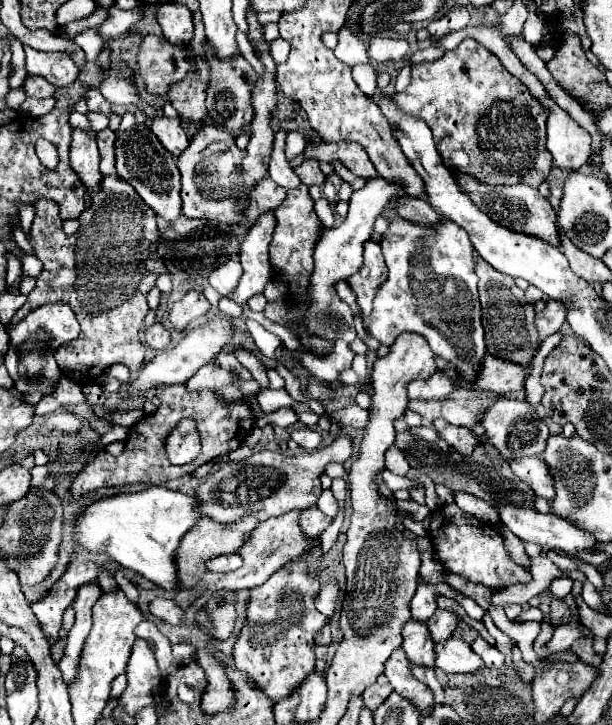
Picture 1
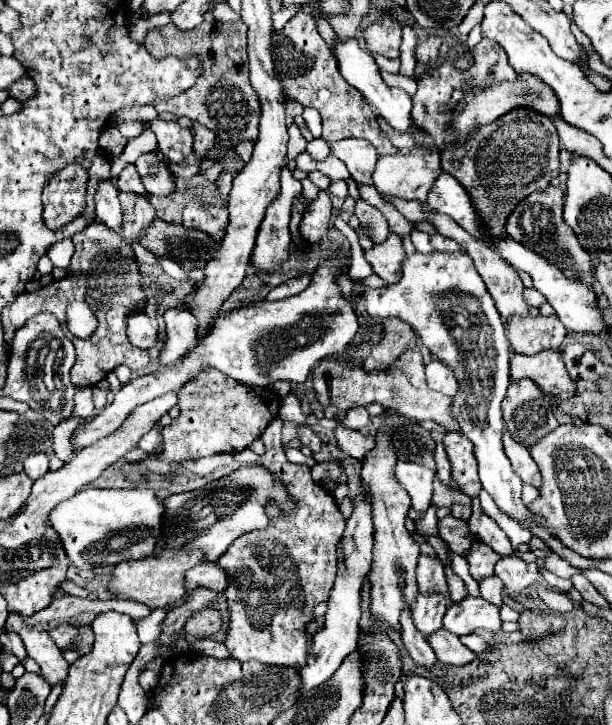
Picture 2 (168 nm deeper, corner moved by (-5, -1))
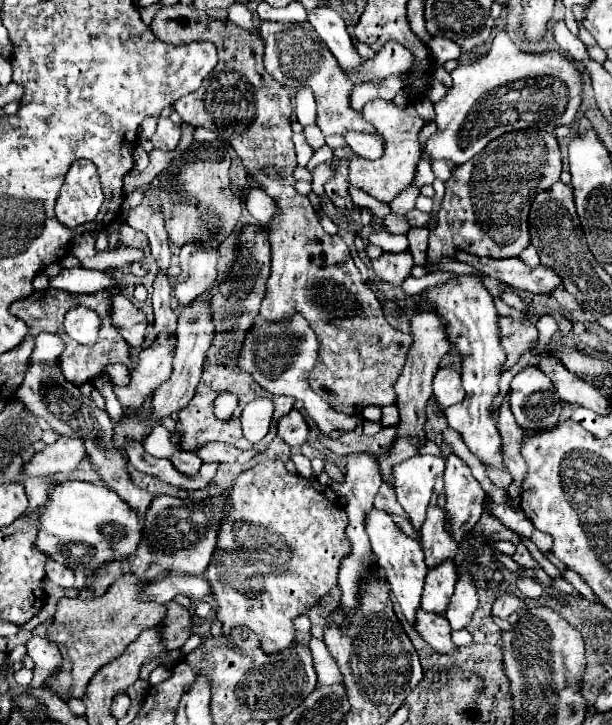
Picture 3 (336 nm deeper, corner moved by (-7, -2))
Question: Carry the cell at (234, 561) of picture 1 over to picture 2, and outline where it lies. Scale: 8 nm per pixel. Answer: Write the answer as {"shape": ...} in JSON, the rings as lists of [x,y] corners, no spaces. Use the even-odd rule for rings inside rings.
{"shape":[[[204,561],[204,563],[192,567],[186,573],[186,589],[188,589],[188,593],[192,593],[196,583],[202,585],[202,587],[214,589],[214,591],[224,591],[224,587],[228,585],[228,575],[224,575],[224,571],[220,571],[220,565],[216,561],[214,563]]]}

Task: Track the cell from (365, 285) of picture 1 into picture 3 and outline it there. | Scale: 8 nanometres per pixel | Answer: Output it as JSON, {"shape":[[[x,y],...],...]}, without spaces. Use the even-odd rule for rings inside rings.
{"shape":[[[384,252],[378,260],[372,260],[372,268],[380,280],[400,286],[410,276],[412,254],[410,252],[400,252],[400,254]]]}

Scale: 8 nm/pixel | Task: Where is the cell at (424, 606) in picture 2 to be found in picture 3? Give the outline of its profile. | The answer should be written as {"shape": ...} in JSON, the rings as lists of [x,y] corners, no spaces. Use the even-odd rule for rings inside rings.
{"shape":[[[452,558],[430,568],[422,592],[422,608],[426,612],[442,614],[450,602],[450,596],[454,594],[456,580],[458,572],[456,572],[456,562]]]}

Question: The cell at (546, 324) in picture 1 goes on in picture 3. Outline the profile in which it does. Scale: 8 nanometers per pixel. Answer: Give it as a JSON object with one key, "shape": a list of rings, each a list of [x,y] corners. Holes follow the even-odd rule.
{"shape":[[[504,316],[498,320],[498,332],[502,334],[502,346],[506,352],[506,364],[502,366],[504,370],[512,368],[518,358],[526,352],[526,348],[530,348],[530,342],[538,340],[538,330],[536,326],[526,320],[526,318],[510,318]]]}

